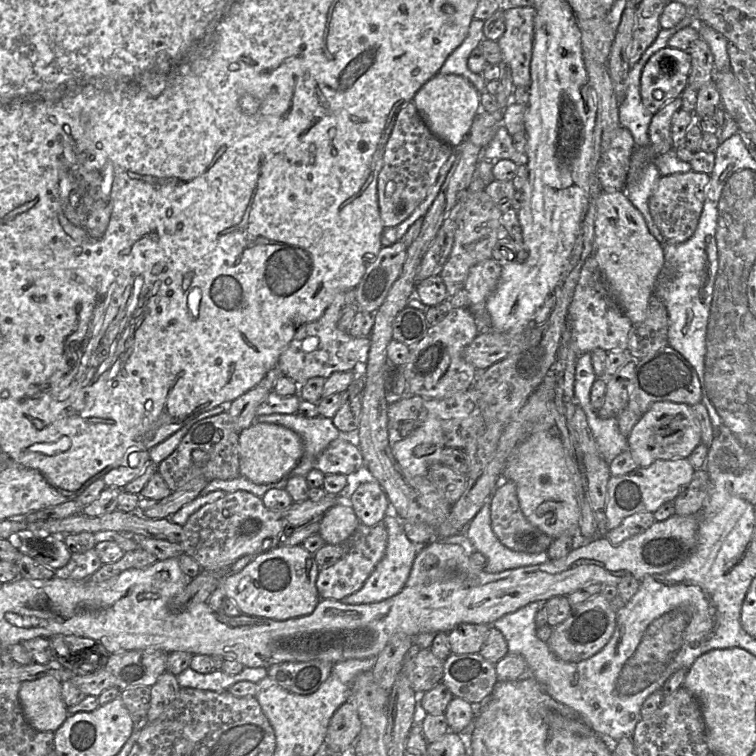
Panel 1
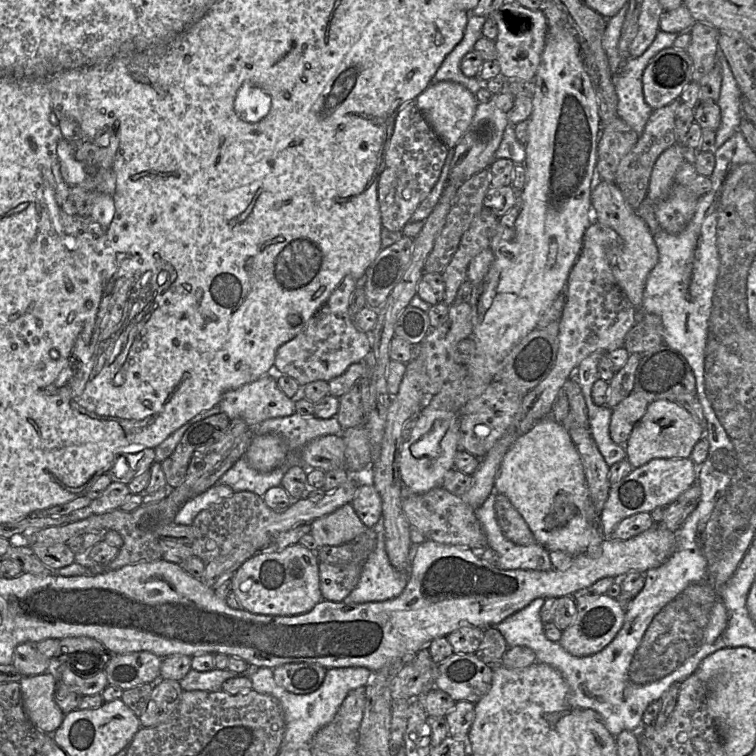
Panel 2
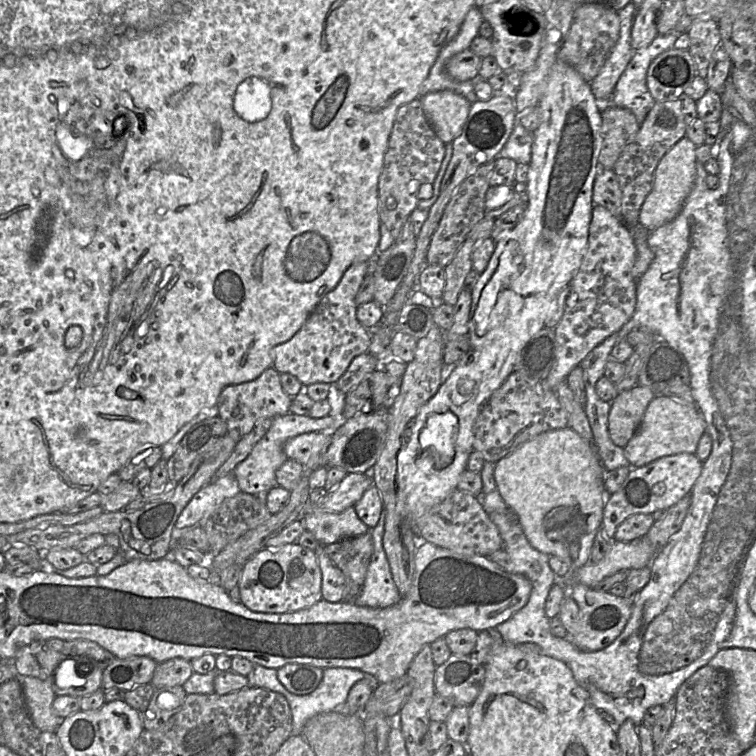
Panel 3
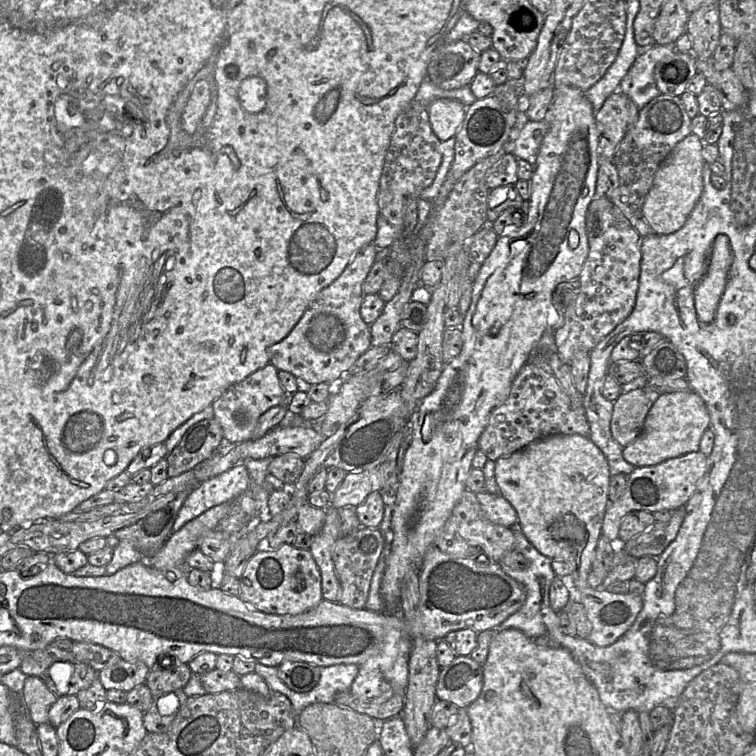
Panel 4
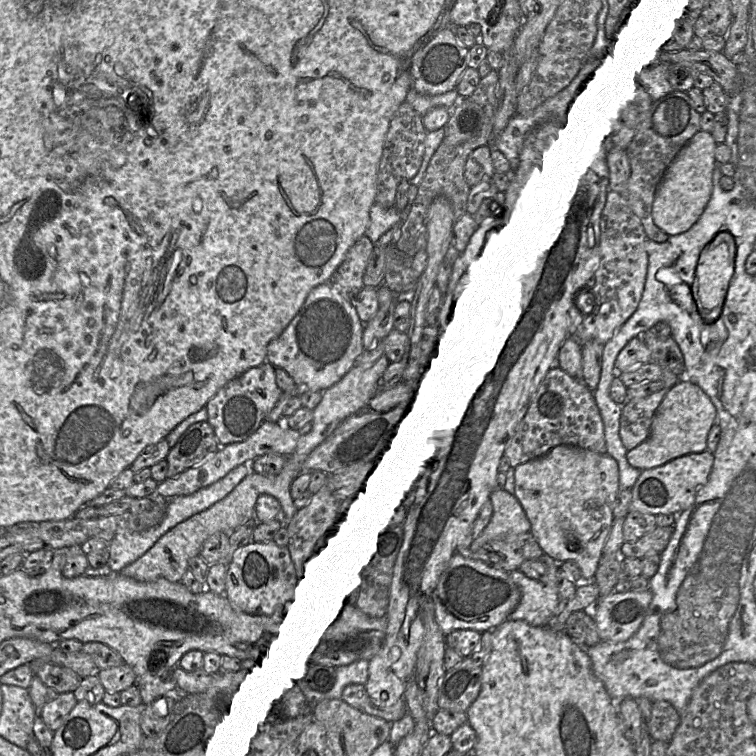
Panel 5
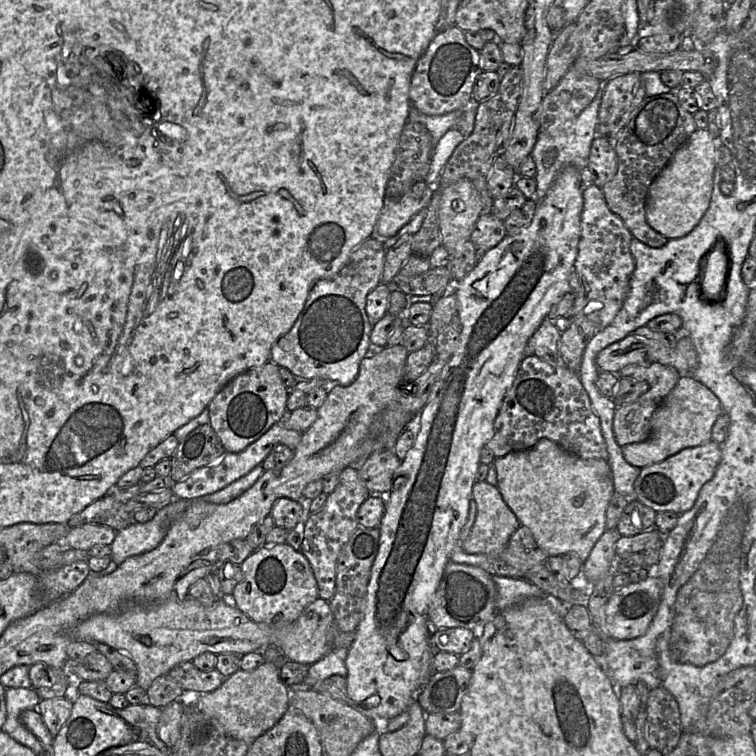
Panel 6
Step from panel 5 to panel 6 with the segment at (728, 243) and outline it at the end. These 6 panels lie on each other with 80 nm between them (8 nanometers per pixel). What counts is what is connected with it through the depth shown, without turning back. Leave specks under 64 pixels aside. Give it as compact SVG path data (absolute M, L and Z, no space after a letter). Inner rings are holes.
M722 240L711 247L705 265L700 270L700 290L708 301L717 301L725 287L729 257Z

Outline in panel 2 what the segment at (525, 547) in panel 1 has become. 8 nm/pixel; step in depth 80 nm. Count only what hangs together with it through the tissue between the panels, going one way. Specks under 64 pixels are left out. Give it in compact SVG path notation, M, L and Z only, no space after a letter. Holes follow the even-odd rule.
M497 493L494 507L497 523L508 540L522 546L537 543L523 517L505 495Z

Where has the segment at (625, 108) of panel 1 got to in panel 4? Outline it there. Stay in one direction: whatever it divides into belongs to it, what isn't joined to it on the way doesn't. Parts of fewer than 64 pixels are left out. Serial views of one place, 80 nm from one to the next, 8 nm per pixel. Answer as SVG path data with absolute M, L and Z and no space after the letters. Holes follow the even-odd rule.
M653 44L637 56L622 79L619 91L627 95L640 109L661 95L654 79L655 66L676 51L676 44Z

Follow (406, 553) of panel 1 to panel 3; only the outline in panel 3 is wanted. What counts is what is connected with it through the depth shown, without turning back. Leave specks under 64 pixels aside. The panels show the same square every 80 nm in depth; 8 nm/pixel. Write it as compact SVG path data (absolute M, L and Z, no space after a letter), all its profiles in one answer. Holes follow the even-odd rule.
M383 509L377 525L370 529L373 553L361 592L352 601L357 606L387 608L397 604L402 598L393 581L383 548L385 514Z

